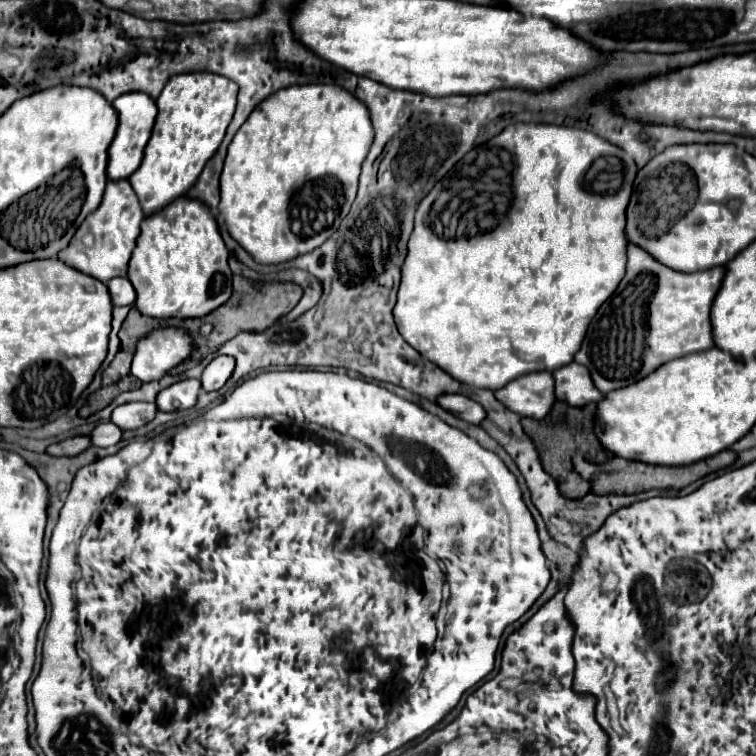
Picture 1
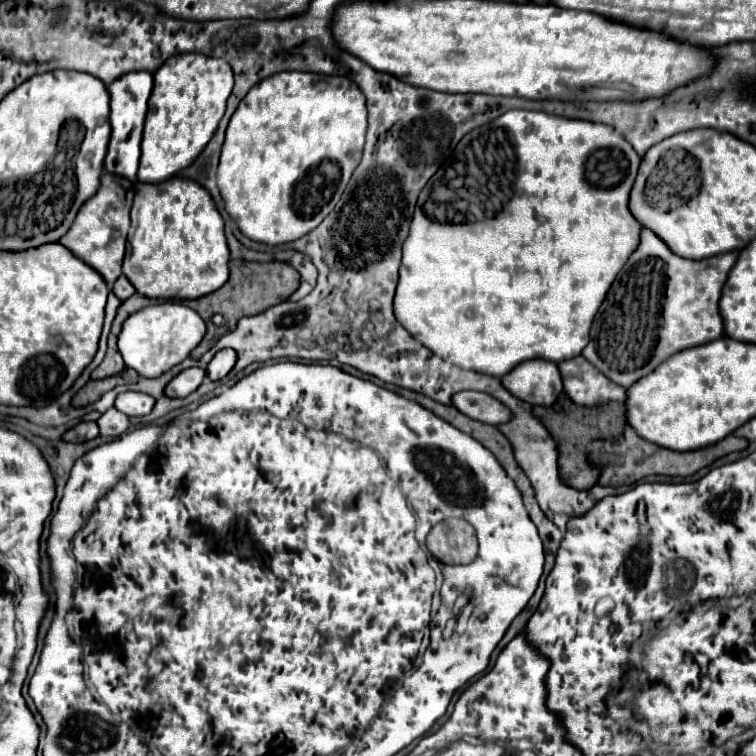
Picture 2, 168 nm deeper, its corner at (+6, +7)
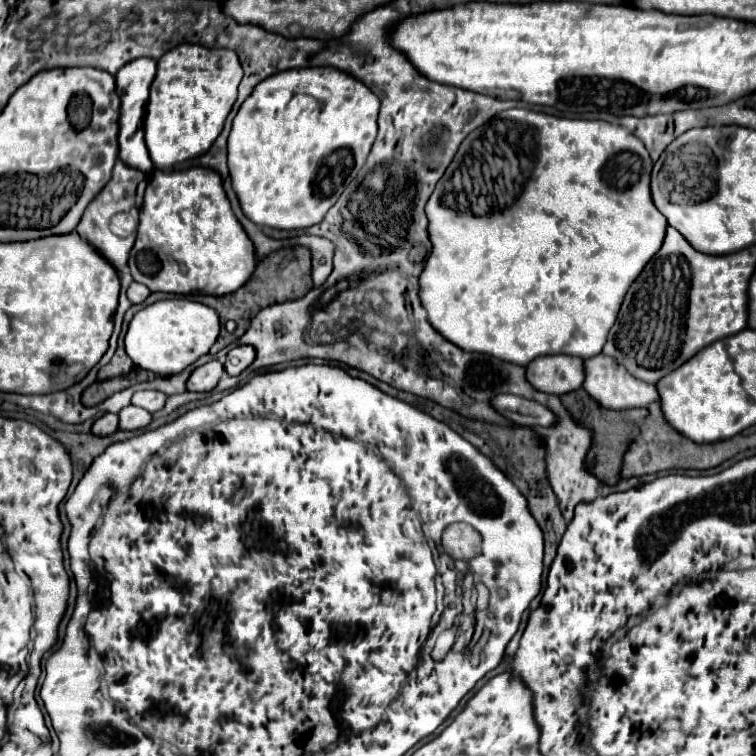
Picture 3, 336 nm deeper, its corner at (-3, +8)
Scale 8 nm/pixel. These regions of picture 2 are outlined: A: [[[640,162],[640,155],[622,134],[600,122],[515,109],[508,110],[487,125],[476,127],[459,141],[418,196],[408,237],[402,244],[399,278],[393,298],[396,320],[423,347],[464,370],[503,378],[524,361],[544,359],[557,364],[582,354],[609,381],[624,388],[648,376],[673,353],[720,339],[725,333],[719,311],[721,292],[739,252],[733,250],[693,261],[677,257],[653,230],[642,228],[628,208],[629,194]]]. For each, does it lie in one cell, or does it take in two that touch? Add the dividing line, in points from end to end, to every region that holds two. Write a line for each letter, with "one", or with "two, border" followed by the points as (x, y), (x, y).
A: two, border (642, 228), (636, 247), (611, 282), (591, 320), (588, 341), (581, 353)

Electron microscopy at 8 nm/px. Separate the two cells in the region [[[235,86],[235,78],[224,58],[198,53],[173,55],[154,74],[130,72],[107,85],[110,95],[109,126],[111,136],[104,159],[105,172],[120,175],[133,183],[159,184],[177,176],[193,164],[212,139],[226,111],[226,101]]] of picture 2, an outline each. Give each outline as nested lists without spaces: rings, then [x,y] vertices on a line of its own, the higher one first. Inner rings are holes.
[[[198,53],[169,57],[153,74],[153,88],[148,100],[136,183],[163,183],[193,164],[216,132],[226,111],[226,101],[233,86],[235,78],[232,68],[224,58],[206,57]]]
[[[144,71],[127,73],[119,80],[113,81],[111,85],[107,85],[110,95],[109,126],[111,126],[111,136],[104,159],[104,171],[125,177],[133,183],[136,183],[139,169],[145,117],[152,88],[153,74]]]

